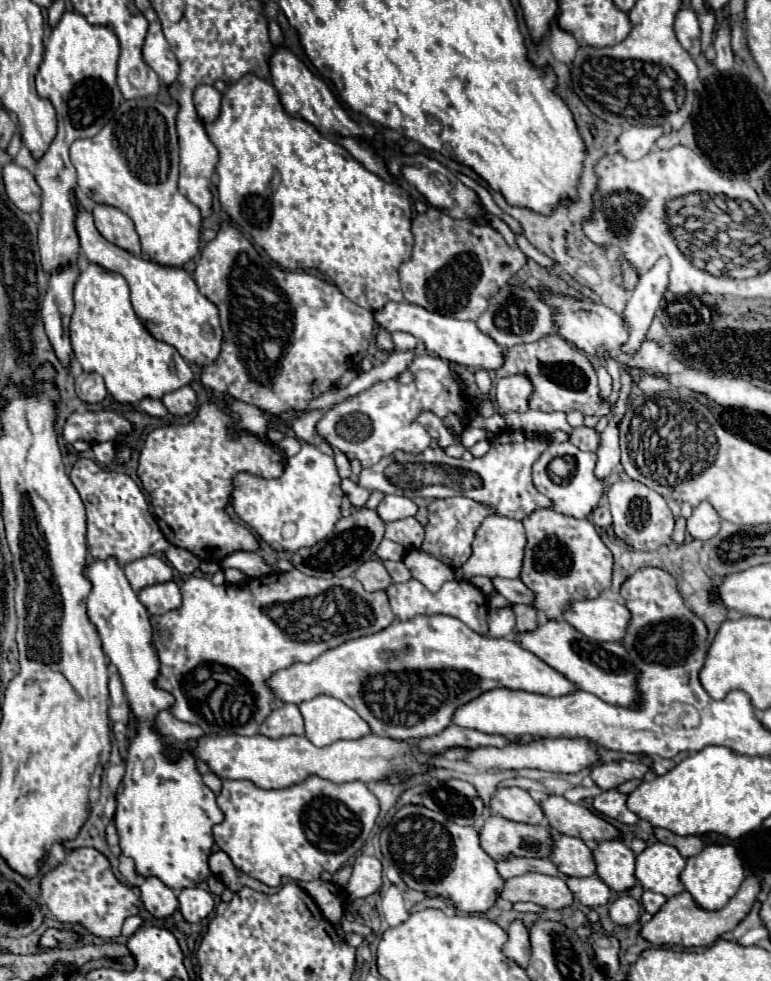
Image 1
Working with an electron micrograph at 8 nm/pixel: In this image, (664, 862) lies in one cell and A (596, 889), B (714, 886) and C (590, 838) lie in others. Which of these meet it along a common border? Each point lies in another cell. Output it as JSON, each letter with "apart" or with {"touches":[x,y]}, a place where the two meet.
{"A":"apart","B":{"touches":[680,875]},"C":"apart"}

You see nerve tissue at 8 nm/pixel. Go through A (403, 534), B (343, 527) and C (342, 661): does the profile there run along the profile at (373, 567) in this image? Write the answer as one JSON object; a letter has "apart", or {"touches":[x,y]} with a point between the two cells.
{"A":"apart","B":{"touches":[363,563]},"C":"apart"}

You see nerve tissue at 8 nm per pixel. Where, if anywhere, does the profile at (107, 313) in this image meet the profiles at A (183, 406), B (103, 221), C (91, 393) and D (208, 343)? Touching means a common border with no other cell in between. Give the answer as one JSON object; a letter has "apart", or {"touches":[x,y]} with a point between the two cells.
{"A":{"touches":[175,389]},"B":"apart","C":{"touches":[101,377]},"D":{"touches":[137,315]}}

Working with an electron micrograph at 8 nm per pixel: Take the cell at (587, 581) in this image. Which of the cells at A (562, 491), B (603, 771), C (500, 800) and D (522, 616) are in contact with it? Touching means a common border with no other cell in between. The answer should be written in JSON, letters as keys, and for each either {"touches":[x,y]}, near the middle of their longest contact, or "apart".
{"A":{"touches":[568,515]},"B":"apart","C":"apart","D":{"touches":[536,609]}}

